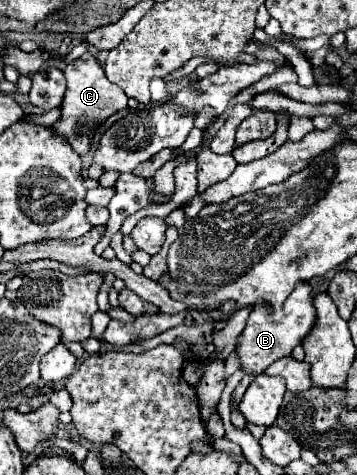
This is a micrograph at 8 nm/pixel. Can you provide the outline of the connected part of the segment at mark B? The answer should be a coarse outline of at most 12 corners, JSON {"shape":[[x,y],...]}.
{"shape":[[296,284],[282,316],[258,302],[238,338],[246,374],[290,356],[312,330],[312,288]]}

